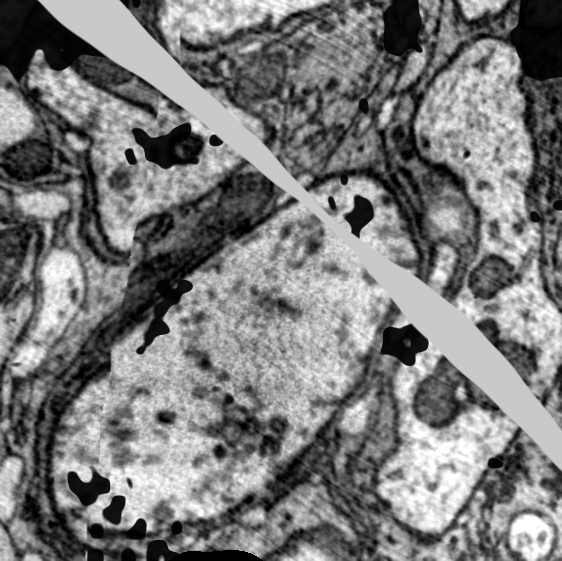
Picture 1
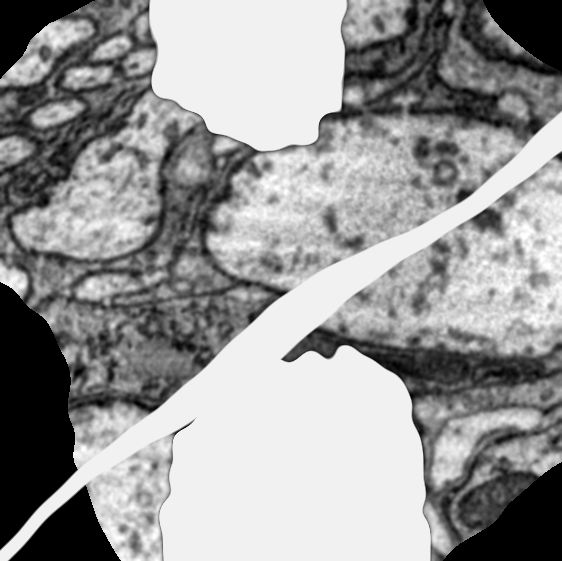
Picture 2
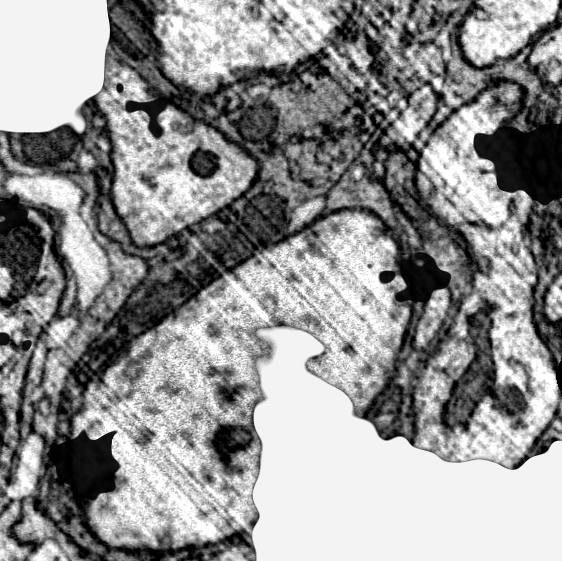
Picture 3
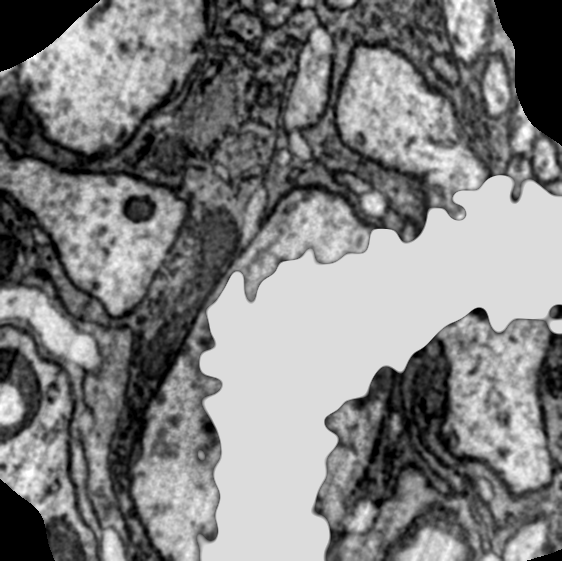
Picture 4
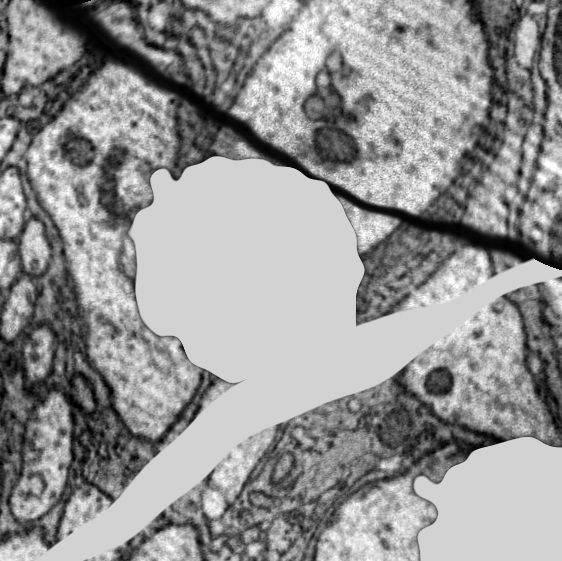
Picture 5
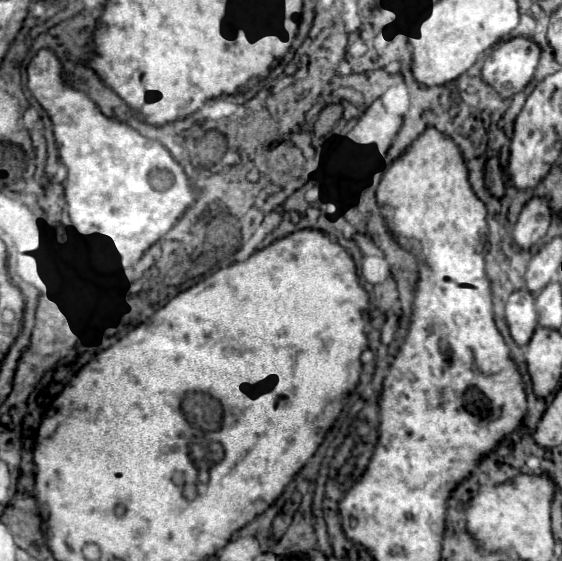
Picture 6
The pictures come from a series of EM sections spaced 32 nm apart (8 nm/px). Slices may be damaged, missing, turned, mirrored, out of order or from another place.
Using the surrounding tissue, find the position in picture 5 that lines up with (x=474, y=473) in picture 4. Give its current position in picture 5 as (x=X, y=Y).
(x=160, y=35)

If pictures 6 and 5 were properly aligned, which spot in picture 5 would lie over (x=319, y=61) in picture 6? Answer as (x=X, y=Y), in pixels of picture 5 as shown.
(x=294, y=525)

